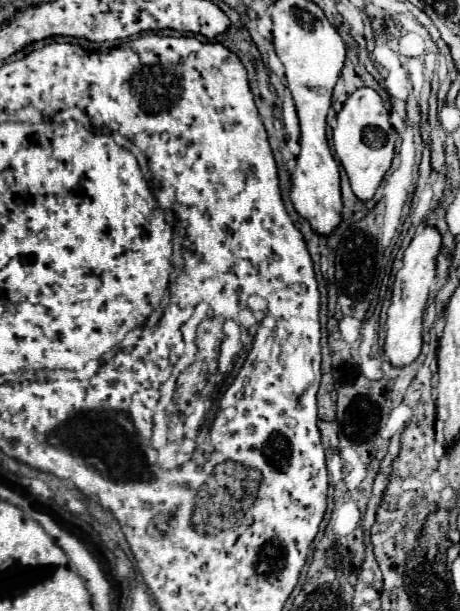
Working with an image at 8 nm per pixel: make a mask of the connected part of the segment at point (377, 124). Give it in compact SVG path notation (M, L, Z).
M361 87L353 95L349 95L349 99L345 101L343 109L337 115L337 127L333 129L333 147L343 169L347 171L353 193L361 201L369 201L375 195L381 179L385 177L393 161L397 141L396 131L405 130L405 127L393 127L389 120L390 114L395 113L406 125L405 103L400 101L400 111L391 110L385 107L383 97L375 89Z

